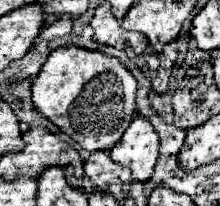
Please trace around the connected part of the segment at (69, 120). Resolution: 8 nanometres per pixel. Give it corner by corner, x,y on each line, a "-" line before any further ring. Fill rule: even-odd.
76,45
54,49
32,83
34,107
86,151
112,149
136,111
136,81
120,59

